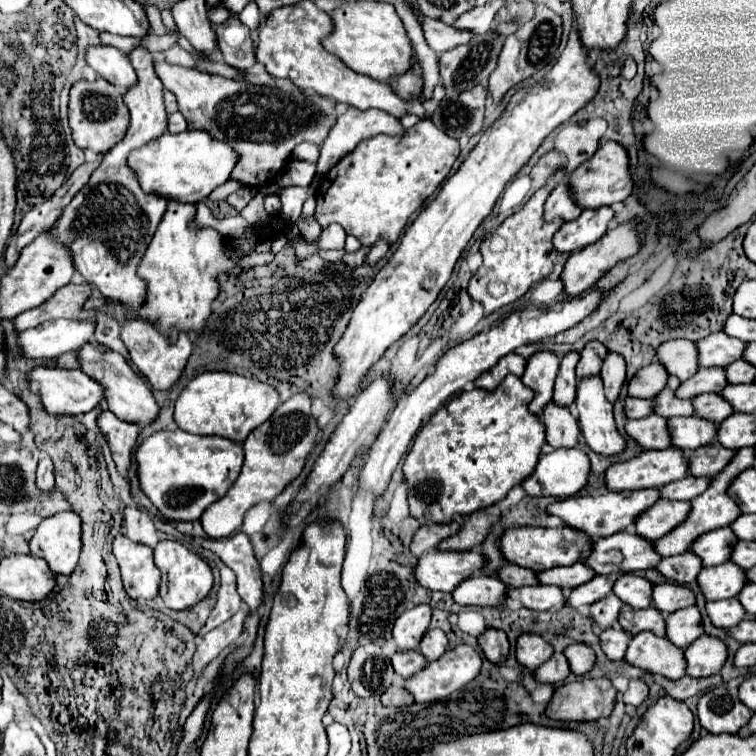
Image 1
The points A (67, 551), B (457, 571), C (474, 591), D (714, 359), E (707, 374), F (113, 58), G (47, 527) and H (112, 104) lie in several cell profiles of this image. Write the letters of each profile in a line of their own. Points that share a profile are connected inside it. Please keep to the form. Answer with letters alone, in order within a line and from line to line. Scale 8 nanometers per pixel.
A G
B
C
D
E
F
H

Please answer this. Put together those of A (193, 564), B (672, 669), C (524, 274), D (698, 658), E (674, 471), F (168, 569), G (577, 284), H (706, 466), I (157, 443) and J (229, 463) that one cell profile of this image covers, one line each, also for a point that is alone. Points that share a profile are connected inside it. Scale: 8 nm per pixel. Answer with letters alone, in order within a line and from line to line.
A F
B
C
D
E
G
H
I J

